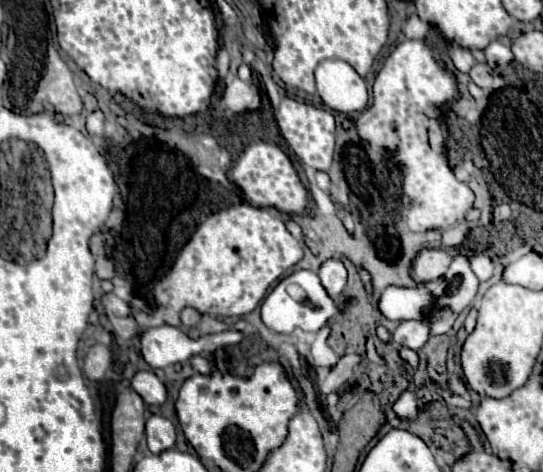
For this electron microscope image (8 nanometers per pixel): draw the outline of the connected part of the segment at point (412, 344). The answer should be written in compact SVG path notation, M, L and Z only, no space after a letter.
M423 314L423 320L409 320L409 322L401 322L397 326L397 330L393 332L393 340L397 342L397 346L407 346L411 350L419 350L427 340L429 340L429 332L431 332L431 322L427 318L427 314Z

